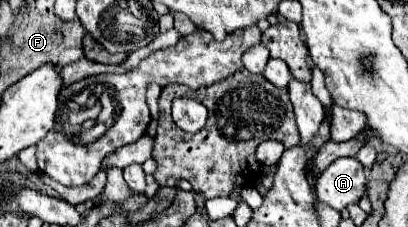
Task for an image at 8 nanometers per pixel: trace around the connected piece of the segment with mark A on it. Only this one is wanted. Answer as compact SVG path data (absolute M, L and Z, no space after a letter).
M339 158L315 182L317 196L335 210L343 210L349 204L357 204L367 192L367 178L357 158Z

